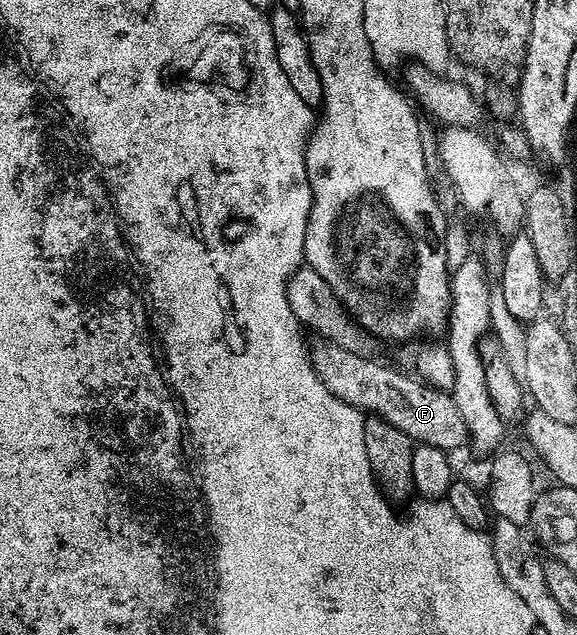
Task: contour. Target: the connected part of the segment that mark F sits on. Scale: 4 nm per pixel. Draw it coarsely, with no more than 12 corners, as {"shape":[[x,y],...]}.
{"shape":[[332,343],[313,370],[414,443],[467,445],[452,392]]}

